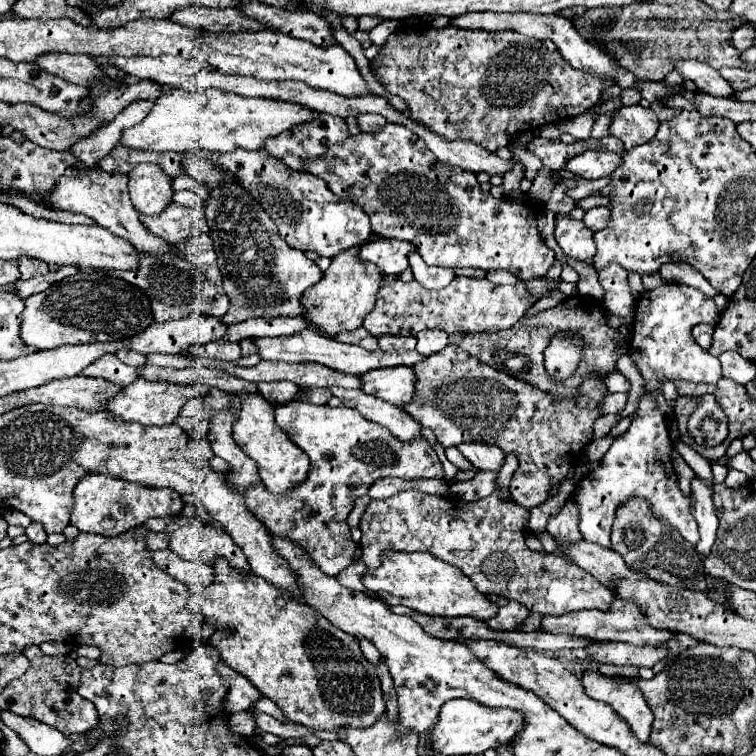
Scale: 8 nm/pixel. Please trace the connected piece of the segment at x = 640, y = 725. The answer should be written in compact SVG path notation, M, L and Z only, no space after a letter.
M583 671L581 683L587 691L597 701L605 701L613 707L613 711L623 717L631 731L639 737L639 741L647 741L651 733L651 723L653 715L651 709L647 707L647 701L643 699L643 693L639 691L637 679L629 677L619 677L619 675L603 675L599 671Z

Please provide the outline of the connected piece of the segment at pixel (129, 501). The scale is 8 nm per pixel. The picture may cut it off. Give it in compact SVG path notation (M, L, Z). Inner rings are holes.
M87 473L77 483L73 497L75 497L75 505L71 511L71 525L75 525L79 531L99 533L103 537L115 537L119 533L125 533L145 523L149 517L179 515L183 509L181 495L175 493L173 489L145 487L133 481L125 481L125 479L119 479L113 475L101 475L101 473ZM159 511L165 511L165 513L159 513Z

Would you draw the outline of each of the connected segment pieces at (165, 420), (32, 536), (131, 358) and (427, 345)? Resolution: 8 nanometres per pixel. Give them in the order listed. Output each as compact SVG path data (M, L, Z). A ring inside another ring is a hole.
M139 377L131 385L123 387L119 393L107 399L105 409L119 417L121 421L137 421L143 425L169 425L179 415L179 409L191 399L207 395L203 391L203 385L181 385L181 383L163 383L163 381L147 381L145 377Z
M31 523L31 525L25 529L25 535L27 535L27 541L31 541L31 543L35 543L35 545L45 543L45 539L47 539L47 533L43 531L43 525L41 525L41 523Z
M125 349L125 351L119 351L117 357L119 357L123 363L133 365L133 367L143 367L143 365L145 365L145 355L135 353L135 351L127 351L127 349Z
M421 331L417 335L417 351L421 355L433 355L447 345L447 335L443 331Z

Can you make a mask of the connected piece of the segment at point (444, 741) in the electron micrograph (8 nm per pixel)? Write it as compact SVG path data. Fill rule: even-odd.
M451 699L439 711L439 721L429 735L429 747L443 755L477 755L513 739L523 727L523 715L511 709L491 709L471 699Z

